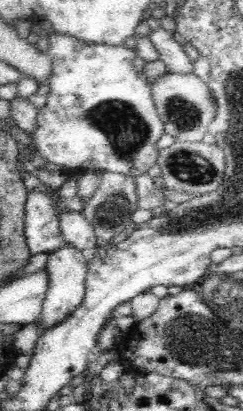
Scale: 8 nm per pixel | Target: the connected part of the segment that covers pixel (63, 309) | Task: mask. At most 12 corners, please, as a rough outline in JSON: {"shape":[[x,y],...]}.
{"shape":[[87,252],[49,253],[41,333],[63,322],[86,292]]}

